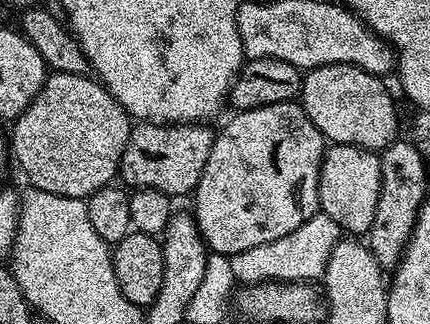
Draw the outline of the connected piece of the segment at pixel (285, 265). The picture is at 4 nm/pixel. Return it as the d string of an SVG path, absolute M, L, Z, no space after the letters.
M321 211L315 213L308 223L300 223L296 231L276 239L272 243L260 243L260 247L248 247L248 251L235 253L230 257L232 275L239 286L249 287L265 281L317 282L325 278L328 261L340 240L338 225Z

